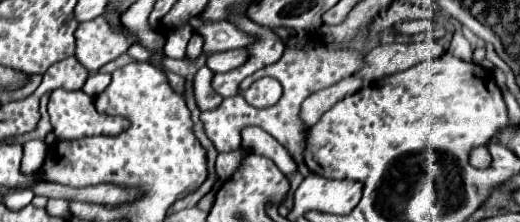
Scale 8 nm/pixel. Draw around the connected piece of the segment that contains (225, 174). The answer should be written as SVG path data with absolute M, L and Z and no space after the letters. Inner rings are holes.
M237 151L237 153L221 153L215 162L215 171L217 177L222 180L227 180L238 169L241 164L241 157L245 155L245 151Z

